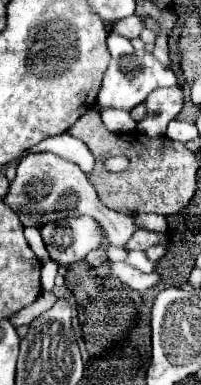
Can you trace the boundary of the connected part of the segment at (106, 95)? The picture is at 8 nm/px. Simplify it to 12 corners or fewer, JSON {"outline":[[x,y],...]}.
{"outline":[[107,37],[97,107],[131,111],[153,89],[177,85],[153,53]]}

